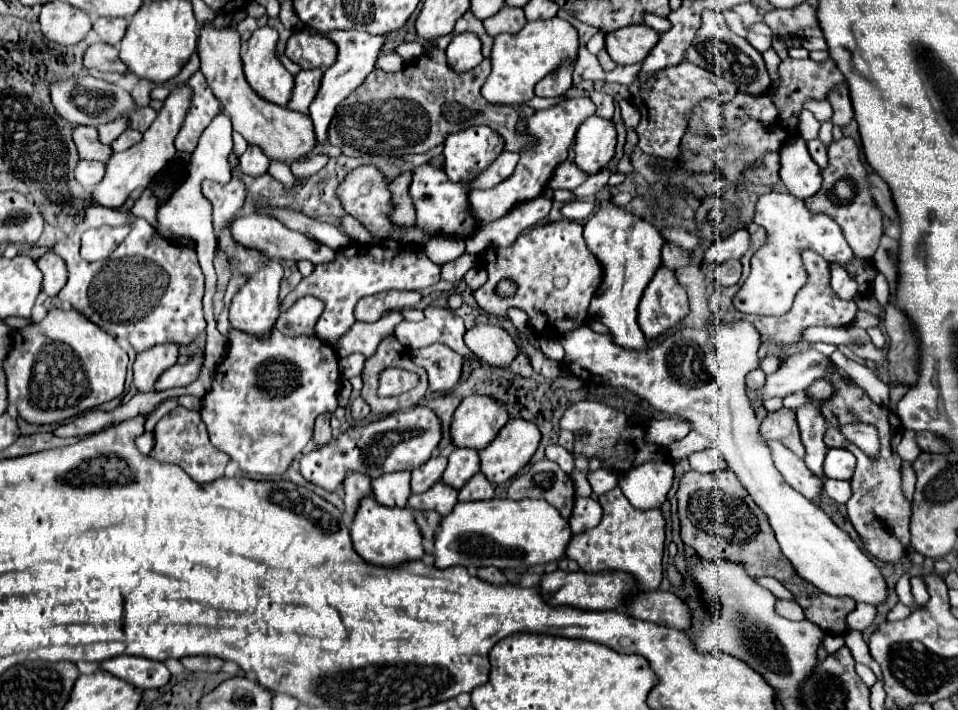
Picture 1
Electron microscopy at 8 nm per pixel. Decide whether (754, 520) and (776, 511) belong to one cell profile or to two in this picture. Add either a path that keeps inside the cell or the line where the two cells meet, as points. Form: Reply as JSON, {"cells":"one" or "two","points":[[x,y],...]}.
{"cells":"two","points":[[731,471],[736,474],[738,480],[740,480],[748,494],[752,497],[752,500],[767,516],[780,550],[788,558],[789,563],[792,564]]}

